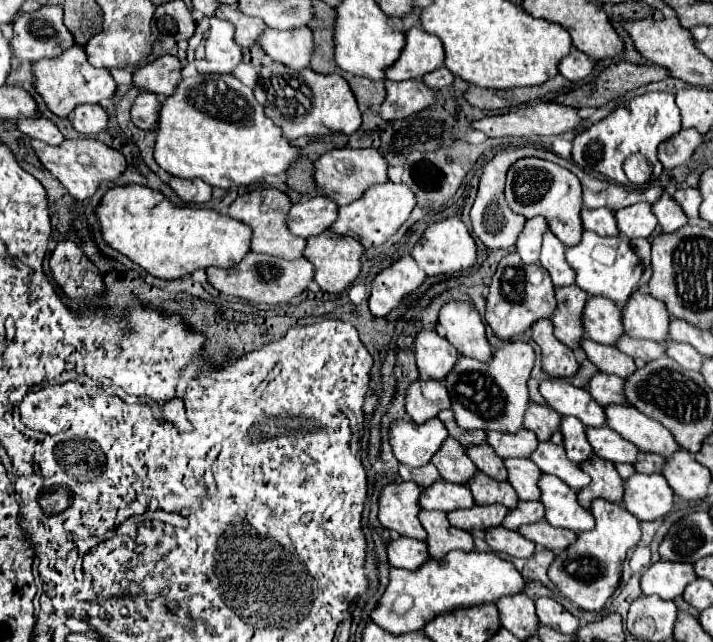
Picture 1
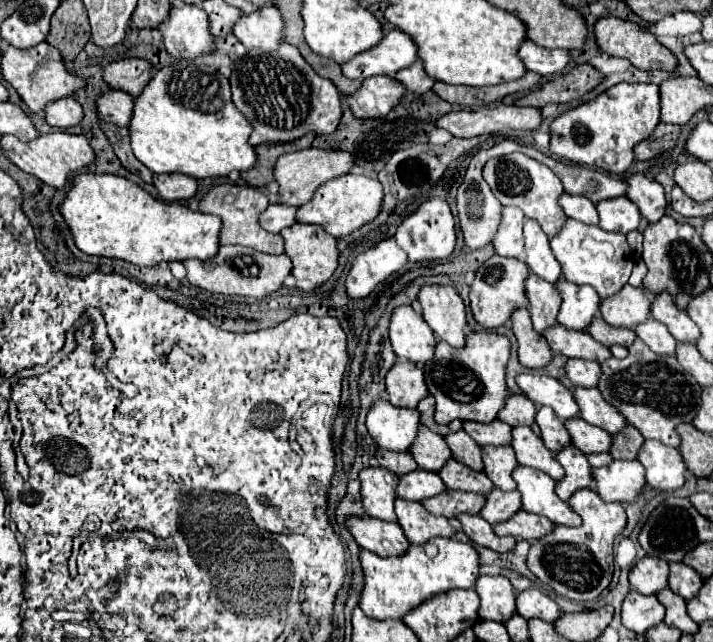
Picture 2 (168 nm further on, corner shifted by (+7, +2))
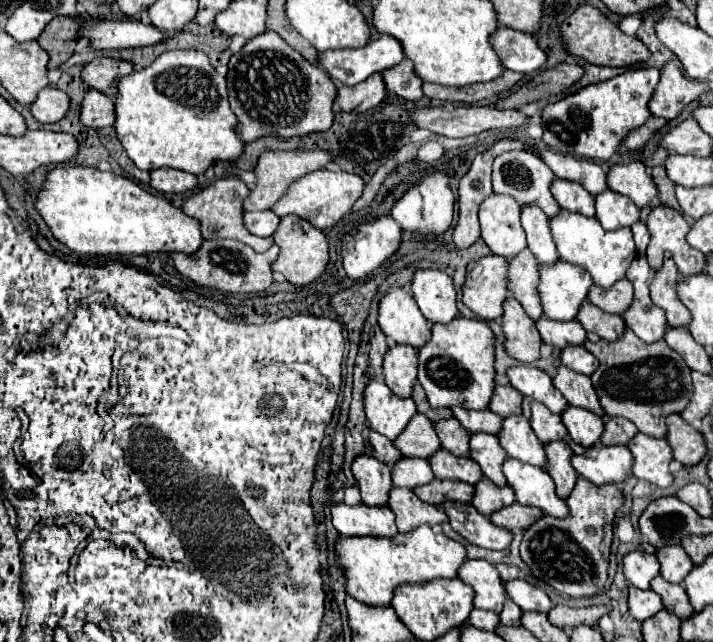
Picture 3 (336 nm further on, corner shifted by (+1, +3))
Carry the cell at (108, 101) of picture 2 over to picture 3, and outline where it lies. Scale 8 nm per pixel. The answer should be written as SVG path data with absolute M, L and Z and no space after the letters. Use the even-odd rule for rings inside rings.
M88 90L80 106L80 122L94 130L112 126L114 124L114 102L96 90Z

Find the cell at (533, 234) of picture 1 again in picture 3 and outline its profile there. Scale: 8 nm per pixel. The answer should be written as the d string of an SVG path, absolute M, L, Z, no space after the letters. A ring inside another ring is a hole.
M488 196L478 210L482 240L496 256L512 258L526 248L526 236L520 226L520 204L510 196Z

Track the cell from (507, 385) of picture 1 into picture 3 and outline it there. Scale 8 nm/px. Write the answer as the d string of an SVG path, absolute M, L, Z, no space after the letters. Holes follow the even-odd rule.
M456 316L452 324L432 324L432 338L424 348L418 350L418 382L426 390L428 402L432 408L438 406L462 406L472 410L488 408L494 388L494 334L482 320L470 320L464 316Z

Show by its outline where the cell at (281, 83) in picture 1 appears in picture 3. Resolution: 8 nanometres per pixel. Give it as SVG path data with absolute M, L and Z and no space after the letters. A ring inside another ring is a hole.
M276 32L254 36L240 52L232 54L226 80L230 108L238 118L236 134L244 142L268 134L276 138L306 136L310 132L324 132L332 126L332 104L336 98L334 82L322 68L304 60L304 56L288 46Z

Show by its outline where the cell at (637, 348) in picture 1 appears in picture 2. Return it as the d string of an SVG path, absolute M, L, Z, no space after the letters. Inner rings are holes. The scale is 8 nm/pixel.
M594 317L592 325L588 327L588 333L600 341L604 347L612 347L612 345L624 345L630 347L636 339L636 333L632 329L624 329L624 327L612 327L606 321L602 321L602 317Z

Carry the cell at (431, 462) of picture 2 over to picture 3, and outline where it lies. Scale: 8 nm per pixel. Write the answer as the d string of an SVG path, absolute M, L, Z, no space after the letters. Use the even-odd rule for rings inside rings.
M416 414L408 422L408 428L404 428L404 432L396 438L394 446L402 452L402 456L428 458L440 448L440 440L434 432L434 424L424 414Z

